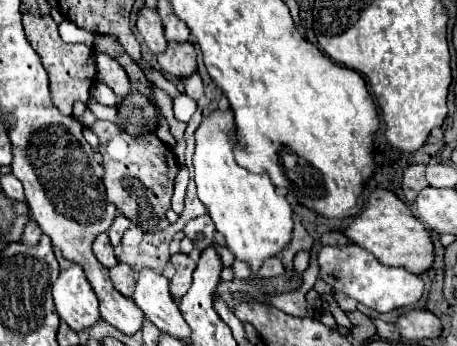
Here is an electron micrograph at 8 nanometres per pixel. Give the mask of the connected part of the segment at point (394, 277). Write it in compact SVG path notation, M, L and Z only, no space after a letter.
M358 244L322 246L318 254L318 264L320 276L332 286L332 290L340 290L350 298L354 298L356 302L378 312L392 312L396 308L412 306L422 298L424 292L424 282L420 280L420 276L400 266L384 266Z

